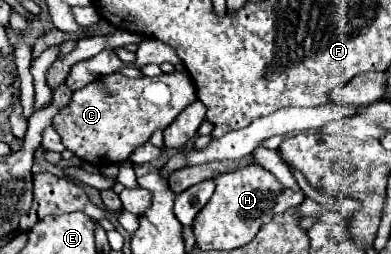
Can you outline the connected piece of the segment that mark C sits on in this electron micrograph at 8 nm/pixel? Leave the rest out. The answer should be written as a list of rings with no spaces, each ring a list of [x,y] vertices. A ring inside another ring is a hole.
[[[186,70],[156,78],[110,74],[76,90],[70,102],[58,110],[52,124],[66,150],[74,152],[76,158],[92,166],[108,166],[128,160],[138,146],[150,140],[156,128],[164,130],[192,102],[196,102],[196,88]]]

